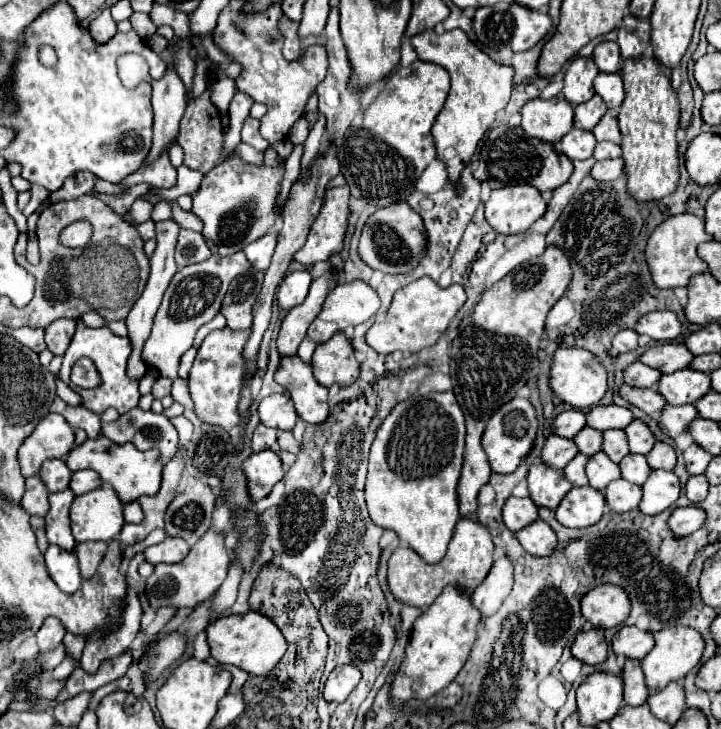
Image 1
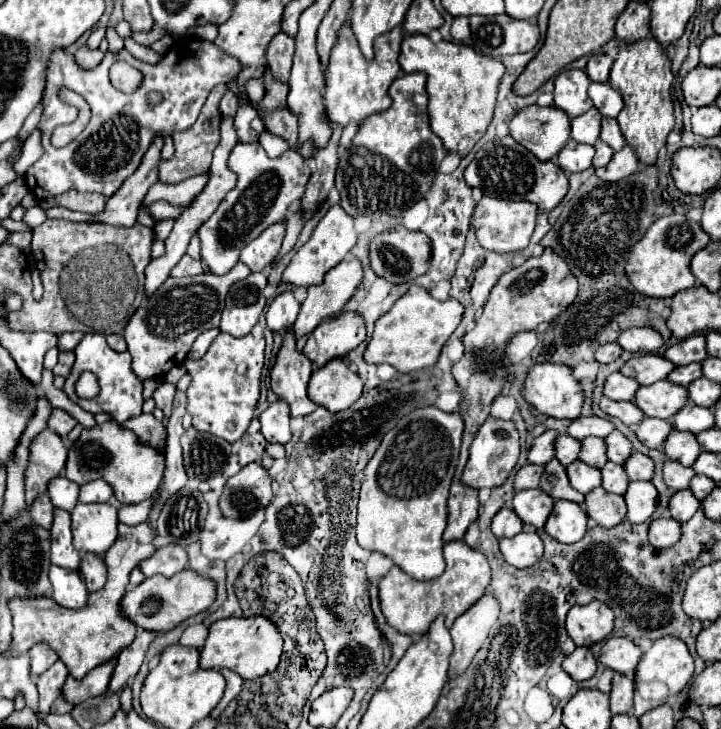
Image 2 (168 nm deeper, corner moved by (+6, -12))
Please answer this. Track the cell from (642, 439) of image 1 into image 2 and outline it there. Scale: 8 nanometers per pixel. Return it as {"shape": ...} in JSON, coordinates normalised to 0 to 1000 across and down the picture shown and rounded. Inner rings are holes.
{"shape":[[[857,590],[846,593],[846,598],[838,601],[838,609],[840,609],[840,626],[843,626],[843,631],[849,631],[852,636],[865,636],[868,626],[877,623],[877,609],[874,609],[874,604],[871,604],[863,593],[857,593]]]}

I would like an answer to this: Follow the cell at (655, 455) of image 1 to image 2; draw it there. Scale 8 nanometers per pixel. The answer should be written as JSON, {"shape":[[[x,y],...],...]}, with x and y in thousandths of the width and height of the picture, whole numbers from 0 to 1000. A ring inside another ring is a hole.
{"shape":[[[877,620],[871,628],[868,628],[868,636],[865,636],[865,645],[868,645],[868,653],[874,658],[904,658],[904,650],[907,650],[907,634],[888,623],[888,620]]]}

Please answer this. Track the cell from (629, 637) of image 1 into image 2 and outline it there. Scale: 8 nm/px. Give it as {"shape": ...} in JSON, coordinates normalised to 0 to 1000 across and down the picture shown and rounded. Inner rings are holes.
{"shape":[[[849,872],[838,878],[829,905],[846,919],[879,930],[879,919],[882,919],[888,900],[890,900],[890,892],[877,878]]]}

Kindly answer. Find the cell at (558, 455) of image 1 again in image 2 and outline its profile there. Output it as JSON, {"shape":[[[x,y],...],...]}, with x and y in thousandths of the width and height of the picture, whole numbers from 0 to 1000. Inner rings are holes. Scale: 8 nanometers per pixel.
{"shape":[[[727,636],[713,653],[713,672],[718,675],[718,672],[732,672],[732,669],[746,669],[752,647],[755,647],[755,639]]]}

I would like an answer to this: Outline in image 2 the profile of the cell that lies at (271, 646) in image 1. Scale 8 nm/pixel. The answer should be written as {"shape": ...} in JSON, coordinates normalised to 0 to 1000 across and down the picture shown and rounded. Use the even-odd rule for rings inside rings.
{"shape":[[[333,845],[308,848],[291,859],[286,883],[277,892],[280,916],[319,916],[330,922],[338,933],[352,933],[383,919],[391,897],[391,872],[383,856],[369,845]]]}

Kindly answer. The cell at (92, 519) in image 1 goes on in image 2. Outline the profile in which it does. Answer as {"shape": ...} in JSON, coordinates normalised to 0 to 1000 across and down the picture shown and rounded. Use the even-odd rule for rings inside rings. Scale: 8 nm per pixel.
{"shape":[[[105,691],[100,700],[103,749],[111,757],[144,760],[161,741],[161,691]]]}

